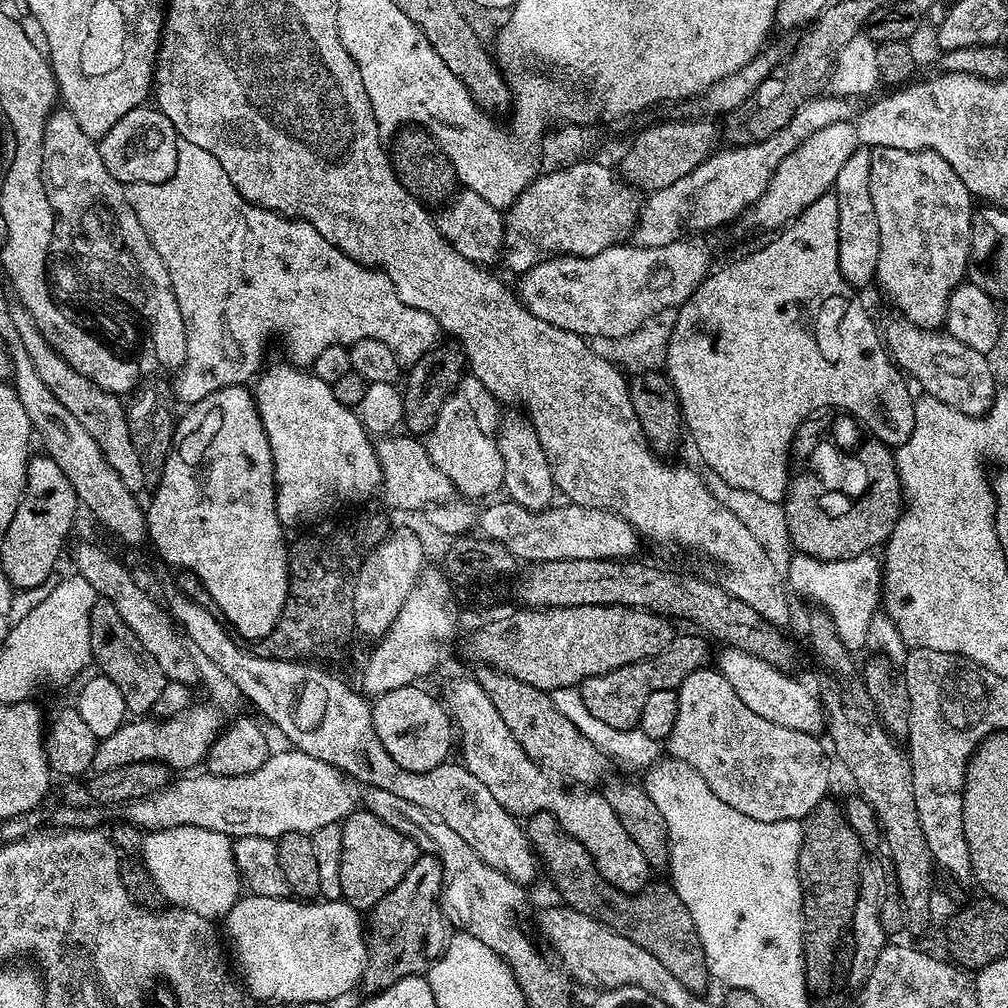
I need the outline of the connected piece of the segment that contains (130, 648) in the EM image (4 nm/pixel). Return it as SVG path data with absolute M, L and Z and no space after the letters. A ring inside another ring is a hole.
M97 598L90 610L90 650L99 675L110 678L114 686L122 693L129 713L140 718L151 713L158 702L158 694L162 694L166 683L162 670L158 670L158 662L146 654L146 646L134 638L134 630L122 622L122 614L114 607L114 602Z

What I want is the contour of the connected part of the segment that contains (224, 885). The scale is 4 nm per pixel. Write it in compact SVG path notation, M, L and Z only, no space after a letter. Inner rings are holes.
M174 826L148 832L144 840L144 864L169 905L185 908L213 922L227 917L242 895L240 871L234 862L232 840L198 826Z

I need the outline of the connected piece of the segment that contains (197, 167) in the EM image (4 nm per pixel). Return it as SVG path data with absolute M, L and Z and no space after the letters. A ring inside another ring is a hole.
M179 141L178 162L170 179L164 180L160 184L129 184L126 188L126 195L128 205L134 210L142 230L146 230L154 250L158 250L166 270L170 274L170 282L174 286L174 298L178 298L178 310L182 310L182 322L186 326L186 358L184 365L178 370L177 376L180 377L174 380L174 396L179 403L181 400L184 406L202 402L202 398L223 388L229 388L235 384L247 385L249 383L247 380L251 381L261 371L260 359L264 356L264 343L267 342L271 332L280 333L285 346L305 358L305 363L310 366L314 362L315 356L322 350L326 350L326 346L335 344L351 346L354 342L366 338L374 338L378 342L390 346L392 353L402 362L415 362L423 358L430 349L435 348L441 339L440 323L434 318L430 318L430 314L426 314L422 310L414 310L414 306L406 306L406 302L402 302L402 298L398 298L388 276L376 271L375 268L365 268L364 265L351 260L346 253L338 250L329 240L322 238L322 234L318 234L318 230L314 230L314 226L310 226L305 220L279 216L277 212L259 208L257 204L252 204L246 198L242 198L242 194L238 194L238 190L230 182L226 170L222 170L222 166L218 166L218 158L214 158L214 154L206 154L206 150L202 150L202 146L194 146L194 142Z

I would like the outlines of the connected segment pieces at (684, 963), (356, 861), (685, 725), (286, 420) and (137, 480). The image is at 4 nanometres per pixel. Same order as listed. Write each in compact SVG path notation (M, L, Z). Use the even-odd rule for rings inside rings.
M536 812L527 817L526 833L532 850L542 861L542 868L548 871L556 892L563 903L576 912L586 914L590 918L600 920L607 928L613 928L618 934L630 938L630 942L638 942L642 950L650 950L686 990L697 994L707 993L710 977L706 958L702 950L702 942L698 938L698 930L694 926L694 918L690 918L690 910L678 898L671 883L649 883L641 892L623 892L618 890L594 866L590 854L578 842L560 827L560 823L549 812Z
M367 810L351 812L342 821L342 899L344 903L357 910L371 910L379 900L386 898L402 878L406 878L406 870L414 866L421 856L416 844L406 838L406 834L398 834L394 826L386 826L380 818Z
M701 666L695 668L681 682L680 687L675 689L675 694L678 698L678 718L674 720L674 730L666 741L666 747L672 751L669 752L671 759L686 762L686 766L698 770L698 774L702 774L702 782L706 782L706 786L710 786L710 790L714 790L714 794L718 794L718 798L722 798L722 802L726 802L726 806L734 806L734 810L738 810L738 814L746 814L746 818L754 818L758 822L782 822L783 820L803 821L804 817L814 811L821 800L829 795L829 753L826 751L826 748L826 753L824 753L823 746L816 741L817 737L811 732L790 730L786 726L778 726L778 722L770 722L766 718L762 718L762 714L754 714L754 710L750 710L750 706L746 706L746 702L742 702L742 698L738 698L738 694L734 694L734 686L730 686L730 682L726 682L724 675L715 667L708 667Z
M278 364L268 370L266 368L257 377L255 384L253 396L270 442L275 466L276 509L281 524L291 528L296 524L318 520L340 506L364 500L379 491L382 467L375 445L359 415L334 397L331 385L305 369L298 370L288 364Z
M18 302L12 304L12 317L14 328L18 330L18 338L22 338L22 347L26 354L30 354L34 370L38 370L38 378L42 378L50 394L54 394L54 398L58 398L58 402L62 402L62 406L66 406L66 410L70 410L70 414L74 414L74 418L78 418L78 422L82 422L82 426L90 430L90 438L98 442L106 462L114 466L114 474L118 474L118 478L126 482L131 492L139 493L144 480L146 481L146 473L142 462L138 462L138 450L134 450L134 442L130 442L128 413L121 397L115 396L113 392L102 391L94 386L94 382L90 382L90 378L78 374L78 370L74 370L74 366L70 366L70 362L66 362L66 358L55 352L46 338L42 338L34 318L30 318L30 314Z

